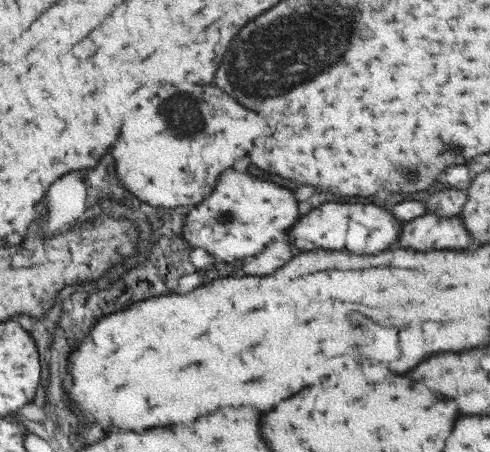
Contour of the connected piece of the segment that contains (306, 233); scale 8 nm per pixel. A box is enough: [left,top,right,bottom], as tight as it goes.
[290,202,402,254]

